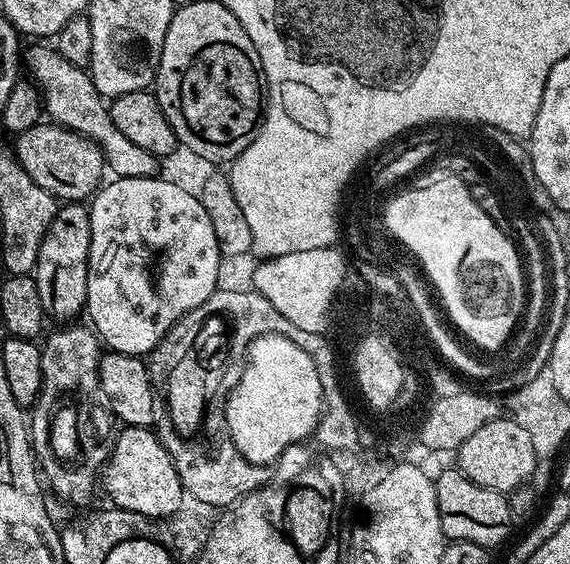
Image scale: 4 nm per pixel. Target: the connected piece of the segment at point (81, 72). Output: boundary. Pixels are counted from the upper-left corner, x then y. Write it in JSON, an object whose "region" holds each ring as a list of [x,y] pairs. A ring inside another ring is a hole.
{"region":[[[52,47],[33,48],[27,52],[27,72],[33,84],[40,91],[43,101],[43,112],[52,123],[60,124],[63,128],[69,128],[72,132],[78,132],[93,140],[101,147],[104,163],[113,171],[114,177],[143,178],[144,176],[157,176],[158,157],[153,156],[143,146],[135,146],[124,134],[114,126],[109,113],[109,104],[105,97],[97,92],[93,85],[90,73],[86,69],[67,62]]]}

